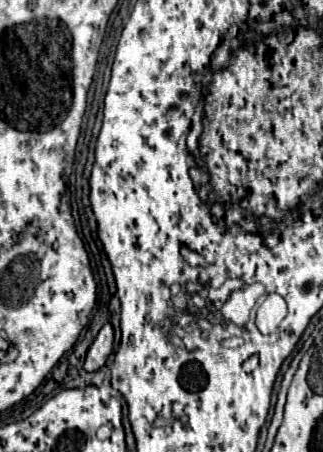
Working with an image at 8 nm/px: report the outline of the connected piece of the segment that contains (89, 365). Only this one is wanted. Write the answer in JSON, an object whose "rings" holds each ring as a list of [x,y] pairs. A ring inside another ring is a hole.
{"rings":[[[105,323],[87,351],[87,359],[83,363],[85,371],[97,371],[99,367],[103,367],[111,353],[113,353],[113,327],[111,323]]]}

